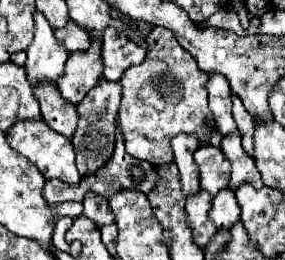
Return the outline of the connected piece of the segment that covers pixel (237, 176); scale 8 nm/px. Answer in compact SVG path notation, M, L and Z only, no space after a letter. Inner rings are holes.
M234 133L234 137L226 137L222 139L220 149L226 153L232 171L230 171L230 183L228 189L236 191L242 183L252 183L256 189L264 187L260 171L256 169L256 163L250 155L246 155L246 151L240 145L240 133Z

